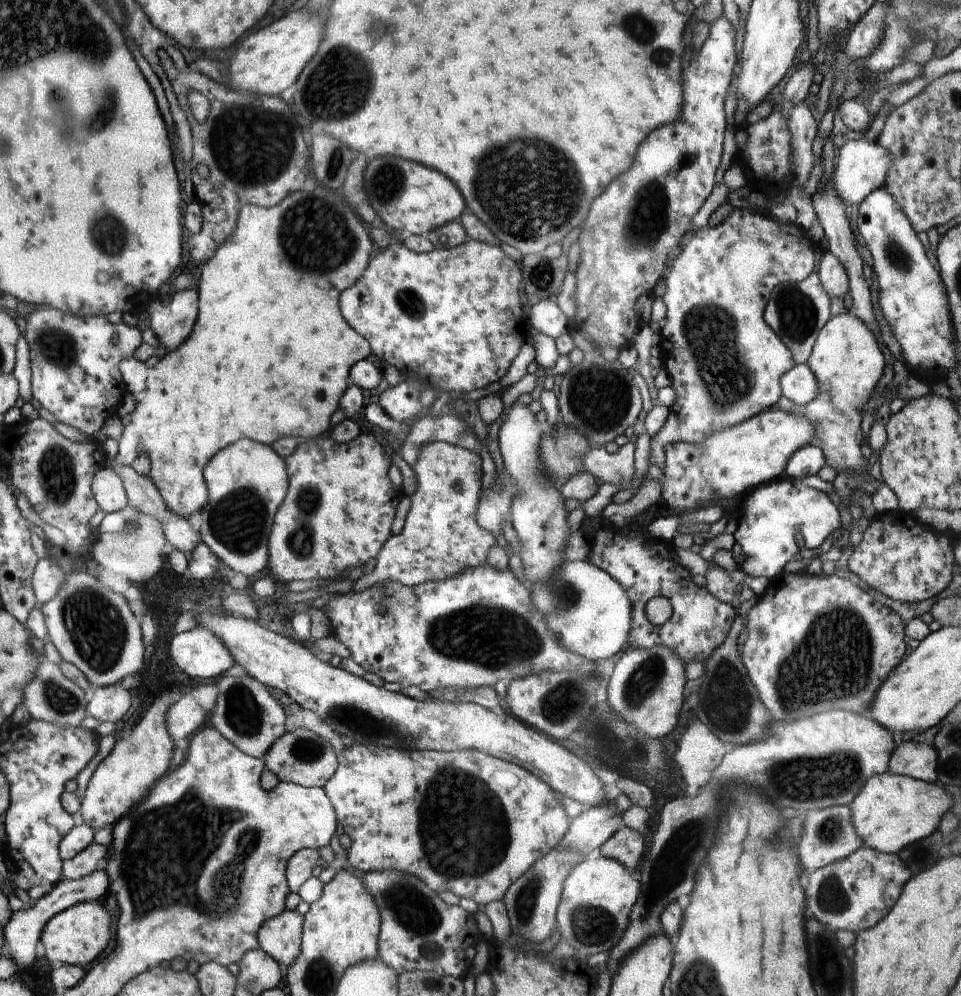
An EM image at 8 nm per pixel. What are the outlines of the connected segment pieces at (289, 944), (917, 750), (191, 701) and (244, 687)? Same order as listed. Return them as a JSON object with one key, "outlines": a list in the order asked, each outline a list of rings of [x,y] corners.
{"outlines":[[[[284,909],[269,918],[258,931],[260,949],[279,964],[292,964],[301,951],[303,916],[296,910]]],[[[907,741],[892,751],[887,772],[934,783],[936,769],[937,750],[934,746]]],[[[188,692],[170,707],[166,715],[170,736],[177,738],[192,737],[208,722],[207,712],[196,702],[194,695]]],[[[224,674],[218,678],[216,686],[219,693],[215,711],[209,721],[212,728],[244,754],[257,759],[262,758],[274,742],[288,731],[283,706],[252,676],[238,678]]]]}

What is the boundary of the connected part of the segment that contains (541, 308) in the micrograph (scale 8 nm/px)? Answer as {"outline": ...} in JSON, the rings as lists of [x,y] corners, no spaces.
{"outline":[[[544,299],[531,305],[526,318],[530,327],[536,328],[538,332],[547,334],[553,339],[571,331],[569,318],[550,299]]]}

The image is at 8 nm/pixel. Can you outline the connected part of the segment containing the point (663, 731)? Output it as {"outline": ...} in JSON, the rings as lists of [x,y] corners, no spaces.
{"outline":[[[654,645],[647,649],[626,650],[618,655],[618,662],[609,672],[602,696],[624,722],[631,723],[636,729],[651,739],[664,738],[678,724],[678,714],[684,700],[685,664],[669,648]]]}

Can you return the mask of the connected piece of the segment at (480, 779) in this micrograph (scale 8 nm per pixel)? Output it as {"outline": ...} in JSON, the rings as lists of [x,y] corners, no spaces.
{"outline":[[[354,743],[344,748],[337,757],[337,769],[332,778],[323,786],[334,807],[337,821],[344,826],[344,832],[352,840],[347,850],[348,864],[356,872],[373,873],[388,869],[408,873],[418,877],[434,892],[451,890],[462,898],[470,898],[476,904],[488,904],[492,900],[503,900],[512,882],[520,878],[537,858],[544,856],[552,847],[560,842],[569,825],[567,814],[555,796],[555,792],[535,774],[517,764],[499,759],[498,757],[466,749],[461,751],[400,751],[370,745]]]}

